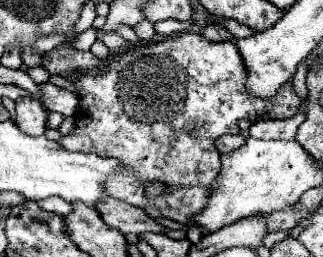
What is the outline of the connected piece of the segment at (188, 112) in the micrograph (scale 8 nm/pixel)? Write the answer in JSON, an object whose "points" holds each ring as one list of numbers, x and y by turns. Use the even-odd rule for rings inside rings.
{"points":[[196,32,182,34,178,38,166,38,152,42,148,46,130,48,122,54,114,54,114,60,104,66,102,72,68,76,70,82,78,88,78,110,76,124,70,134,66,134,60,144,66,150,76,152,94,152,98,156,110,156,122,160,136,172,136,178,124,178,122,174,112,176,106,184,114,198,124,200,134,206,142,206,148,216,154,218,170,218,188,226,194,226,194,214,200,214,210,200,210,184,220,172,220,156,216,152,216,138,224,134,236,134,236,122,246,118,250,122,258,122,264,118,272,120,288,120,298,114,302,98,296,96,292,82,280,86,274,98,258,98,252,96,246,88,248,70,242,62,242,56,234,42,210,42],[150,180,160,180,170,186,170,192,162,194,156,200,146,200,144,184]]}

